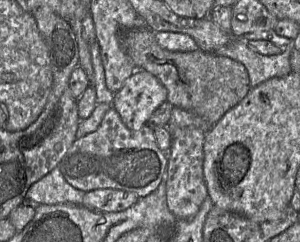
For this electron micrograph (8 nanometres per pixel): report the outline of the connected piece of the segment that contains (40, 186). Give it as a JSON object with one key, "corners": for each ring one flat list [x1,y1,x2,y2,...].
{"corners":[[59,166,35,182,26,197,37,204,82,205,86,192,74,188,64,178]]}

